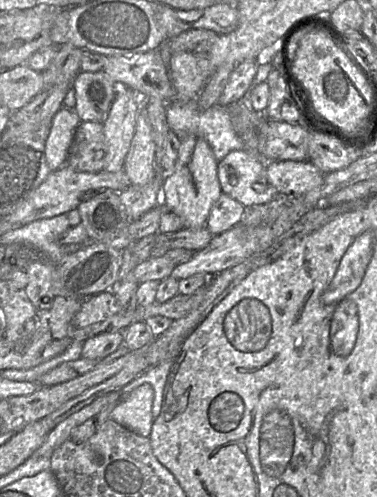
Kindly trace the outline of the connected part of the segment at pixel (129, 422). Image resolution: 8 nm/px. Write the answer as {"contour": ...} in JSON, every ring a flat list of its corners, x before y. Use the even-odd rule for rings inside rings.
{"contour":[[143,385,120,400,110,413,109,419,142,437,149,438,152,424,154,391]]}

